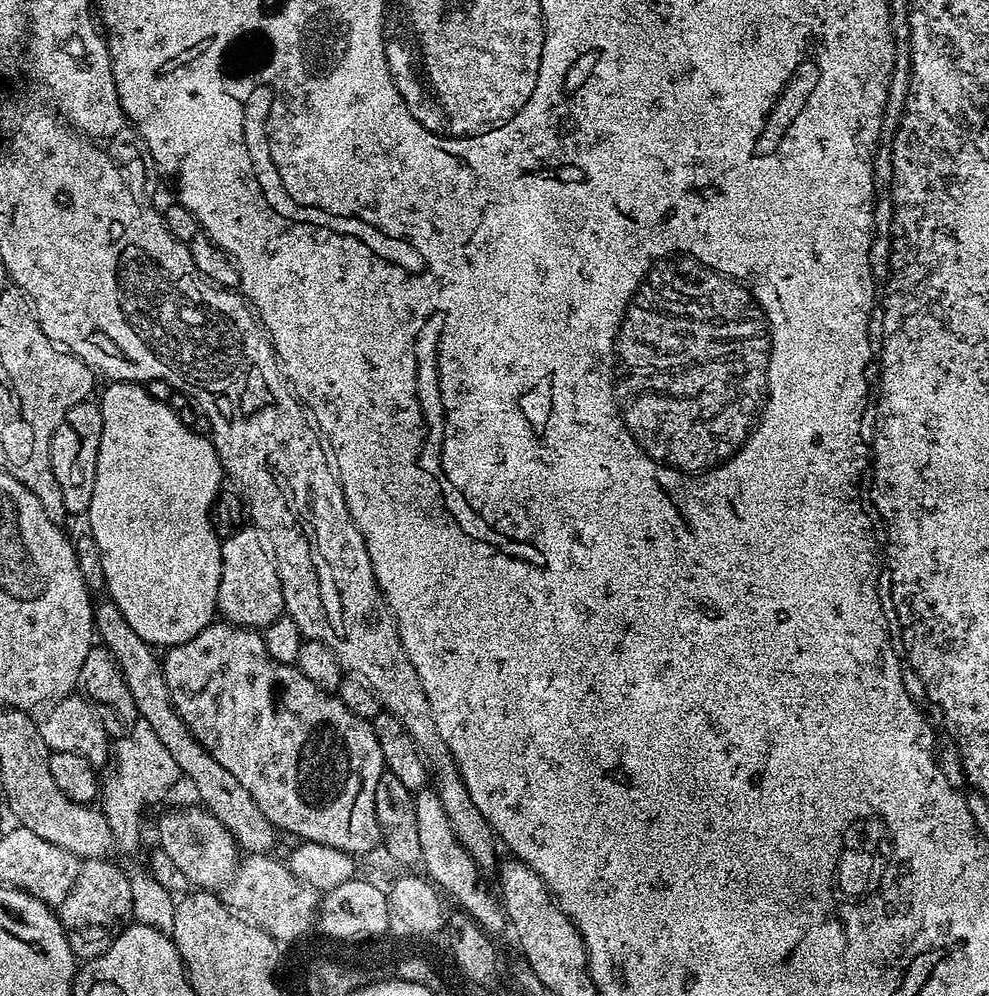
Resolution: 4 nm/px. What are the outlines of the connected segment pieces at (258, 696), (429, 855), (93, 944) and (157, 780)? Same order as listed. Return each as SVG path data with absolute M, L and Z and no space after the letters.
M213 622L207 624L194 638L190 638L190 642L173 644L165 652L168 653L162 656L164 677L176 713L194 734L197 742L214 758L218 758L218 762L222 762L222 766L226 766L226 770L230 770L230 774L234 774L234 778L238 778L238 782L242 782L246 790L250 790L250 798L258 802L258 810L266 814L266 818L276 829L281 833L289 832L292 836L300 836L296 838L301 841L309 840L315 844L334 846L338 850L353 854L374 850L381 845L380 827L374 810L374 790L378 790L378 778L386 769L382 758L382 746L378 746L378 738L374 738L374 730L369 721L358 718L358 714L350 714L350 710L346 710L339 696L314 686L314 682L310 682L306 674L299 672L295 664L277 664L272 660L266 650L264 637L259 631L237 628L236 625L227 622Z
M425 786L414 793L414 814L418 821L418 843L422 845L420 864L425 868L427 879L436 886L445 897L453 896L458 908L471 912L474 922L478 922L484 931L493 938L499 938L510 921L504 915L501 901L480 881L482 870L474 862L472 855L458 842L450 818L442 806L442 798L435 787Z
M108 858L83 861L78 878L74 878L74 886L70 886L70 894L66 894L66 902L62 902L58 909L60 925L70 942L70 950L80 962L101 956L132 920L128 872L110 861Z
M137 720L136 728L130 730L130 734L119 737L114 744L114 764L116 760L116 769L112 772L109 780L105 779L102 784L102 811L108 825L112 831L112 839L115 847L119 848L136 848L140 844L140 815L144 812L147 804L156 804L176 783L181 783L182 773L178 762L170 758L170 750L158 742L158 734L148 728L145 720Z

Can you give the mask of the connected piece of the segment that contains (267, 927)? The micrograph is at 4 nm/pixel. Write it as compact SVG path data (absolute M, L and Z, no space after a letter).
M272 854L245 855L239 861L235 876L224 885L222 899L233 912L252 921L281 945L292 944L299 936L307 934L311 924L313 927L318 916L318 894L294 878L283 859L274 857Z

